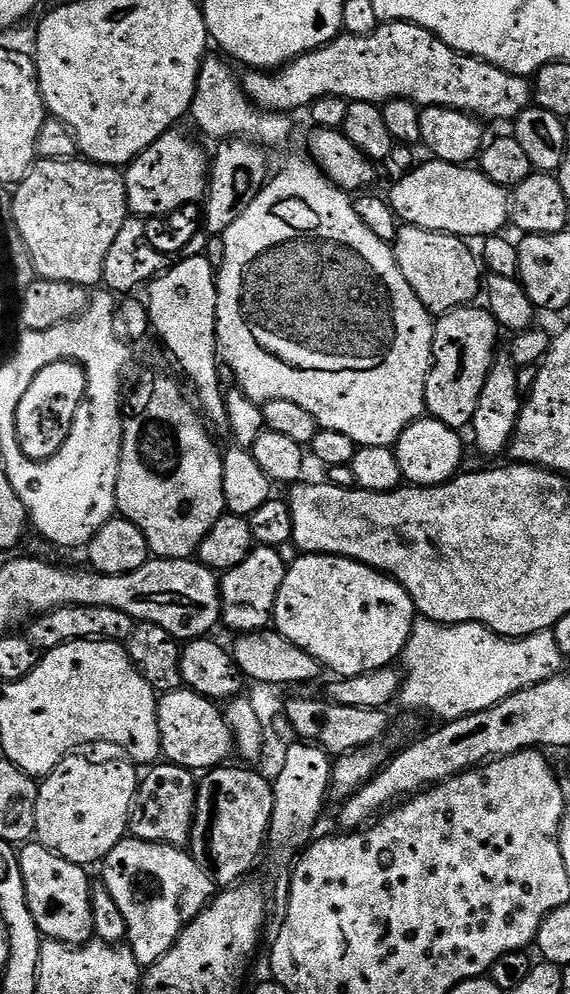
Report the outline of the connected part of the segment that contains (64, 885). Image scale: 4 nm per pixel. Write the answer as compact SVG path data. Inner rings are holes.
M29 842L19 849L20 873L30 914L41 937L79 946L93 939L92 884L81 865L57 856L39 842Z

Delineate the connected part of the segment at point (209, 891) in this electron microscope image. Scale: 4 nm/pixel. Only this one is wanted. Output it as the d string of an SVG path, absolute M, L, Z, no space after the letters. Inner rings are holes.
M125 838L118 846L114 846L114 850L110 850L102 862L103 868L102 883L110 898L114 898L118 910L122 910L122 918L126 918L127 947L131 948L134 958L142 966L158 962L158 958L168 953L184 927L211 902L214 895L214 881L208 877L208 871L183 847L175 844L155 844Z

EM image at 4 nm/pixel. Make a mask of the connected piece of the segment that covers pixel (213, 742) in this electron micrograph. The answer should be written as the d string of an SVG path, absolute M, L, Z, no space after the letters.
M185 686L173 692L163 693L156 705L158 710L158 730L160 750L169 764L177 764L193 774L204 774L229 763L228 755L233 755L232 731L228 717L221 705Z

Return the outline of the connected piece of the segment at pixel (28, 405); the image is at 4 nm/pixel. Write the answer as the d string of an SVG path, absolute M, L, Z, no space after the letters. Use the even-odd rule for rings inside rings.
M59 360L46 366L30 382L30 390L22 394L16 415L16 437L22 452L32 460L49 460L66 442L72 429L74 414L86 390L86 374L73 360Z

